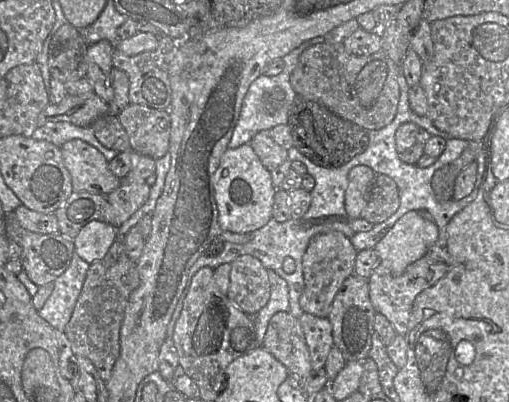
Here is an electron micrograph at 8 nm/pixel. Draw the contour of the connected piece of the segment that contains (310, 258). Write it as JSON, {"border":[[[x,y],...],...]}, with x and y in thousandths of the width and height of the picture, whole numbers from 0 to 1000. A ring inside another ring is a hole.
{"border":[[[642,577],[615,587],[595,637],[597,719],[587,741],[591,769],[605,781],[644,791],[654,746],[676,699],[697,682],[703,624],[672,577]]]}

